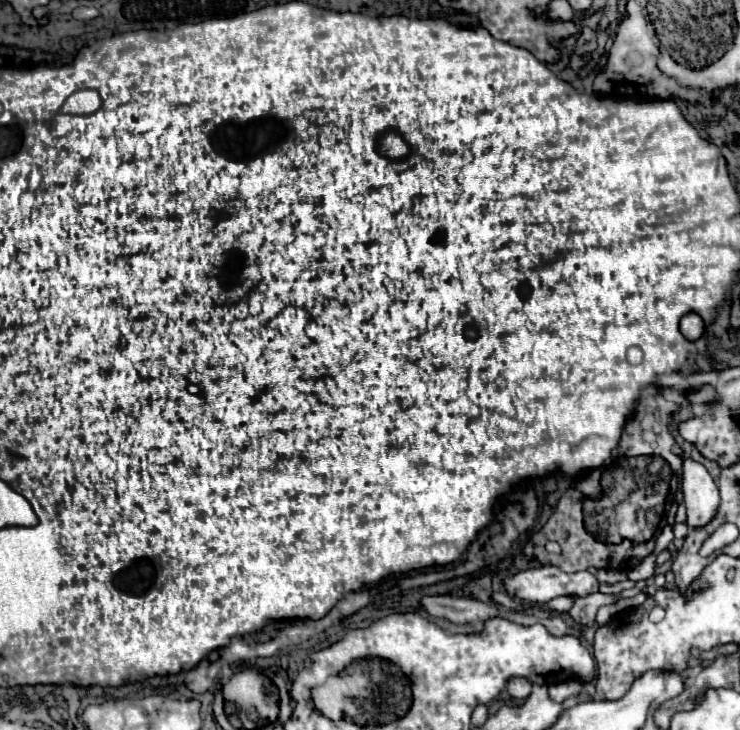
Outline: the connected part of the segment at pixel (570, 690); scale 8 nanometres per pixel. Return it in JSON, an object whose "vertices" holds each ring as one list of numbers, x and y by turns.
{"vertices":[[575,679,575,681,563,681,559,685,549,685,549,697,557,703,563,703,569,697,575,697,583,691,583,681]]}

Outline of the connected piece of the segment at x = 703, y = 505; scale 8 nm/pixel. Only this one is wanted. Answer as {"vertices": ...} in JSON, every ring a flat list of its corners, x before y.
{"vertices":[[685,459,683,463,683,495,689,527,703,527,715,519,719,507,717,485,709,471,693,459]]}

